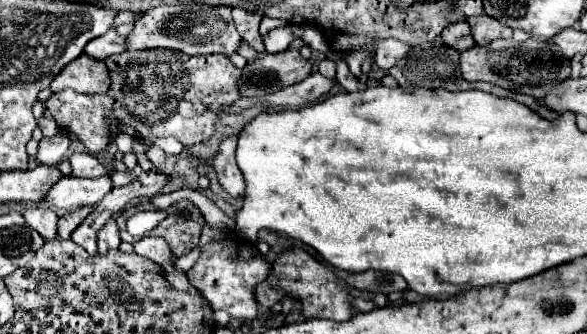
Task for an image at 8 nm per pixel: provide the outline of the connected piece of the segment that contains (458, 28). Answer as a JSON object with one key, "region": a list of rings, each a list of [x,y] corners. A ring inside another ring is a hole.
{"region":[[[458,21],[446,27],[446,31],[442,31],[442,41],[456,51],[468,51],[476,45],[470,33],[470,25],[466,21]]]}

